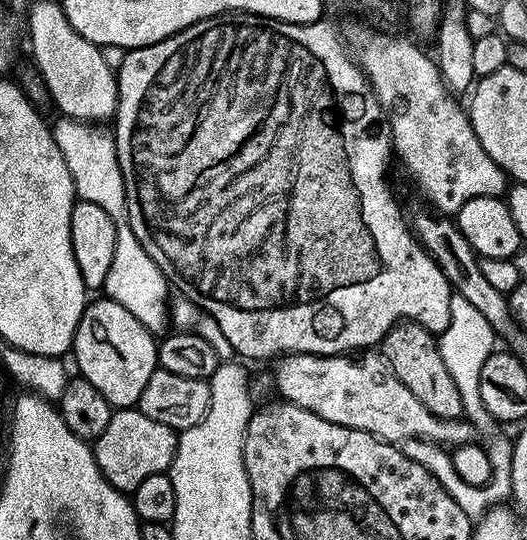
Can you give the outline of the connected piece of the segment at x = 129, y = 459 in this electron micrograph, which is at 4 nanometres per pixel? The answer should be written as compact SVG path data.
M138 409L114 410L107 429L92 444L93 456L109 484L115 489L132 493L146 477L163 475L173 464L178 432L160 421L153 421Z

